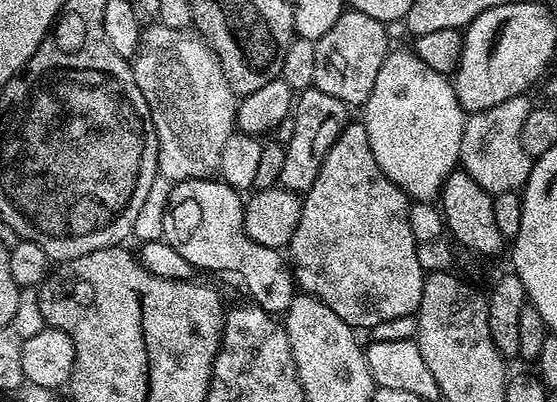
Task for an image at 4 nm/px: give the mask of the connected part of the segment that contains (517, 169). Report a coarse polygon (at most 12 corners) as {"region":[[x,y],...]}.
{"region":[[521,94],[467,117],[458,160],[492,196],[521,191],[532,160]]}

